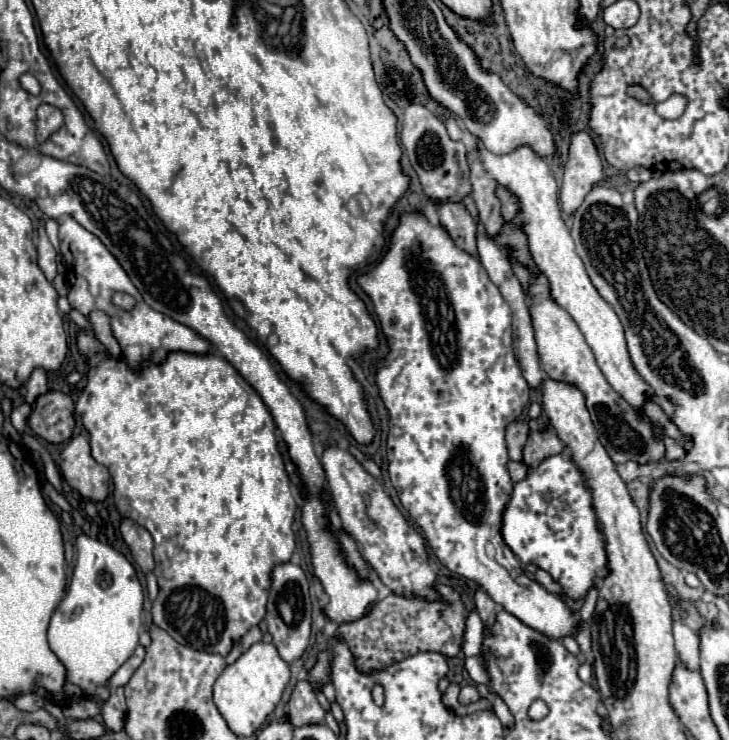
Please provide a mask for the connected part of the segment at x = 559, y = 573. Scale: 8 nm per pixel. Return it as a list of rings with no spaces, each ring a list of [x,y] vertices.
[[[551,455],[513,485],[511,499],[503,509],[501,535],[521,563],[547,571],[563,587],[563,595],[573,601],[585,599],[589,589],[597,589],[609,575],[605,537],[597,527],[593,493],[571,457]]]

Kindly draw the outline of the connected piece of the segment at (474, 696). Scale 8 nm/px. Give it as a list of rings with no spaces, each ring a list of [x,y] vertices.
[[[465,685],[465,687],[461,689],[459,703],[463,703],[463,705],[469,705],[469,703],[475,703],[475,701],[479,701],[479,699],[481,699],[481,695],[477,693],[477,689],[475,689],[473,685]]]

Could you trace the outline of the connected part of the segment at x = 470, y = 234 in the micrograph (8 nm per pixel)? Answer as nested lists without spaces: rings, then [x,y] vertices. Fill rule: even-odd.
[[[431,201],[435,211],[439,213],[441,225],[447,229],[447,233],[451,235],[451,239],[463,249],[469,251],[471,255],[477,255],[475,249],[475,231],[477,225],[475,221],[471,221],[471,215],[467,211],[467,207],[459,201]]]

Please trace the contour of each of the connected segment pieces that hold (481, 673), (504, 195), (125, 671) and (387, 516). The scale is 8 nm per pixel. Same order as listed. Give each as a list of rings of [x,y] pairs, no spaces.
[[[481,655],[465,657],[465,669],[467,669],[467,673],[469,673],[469,677],[473,681],[481,681],[481,683],[487,683],[489,681],[487,671],[485,671],[485,661],[481,659]]]
[[[497,187],[497,197],[501,199],[501,205],[503,205],[503,217],[505,217],[505,221],[511,221],[513,219],[513,215],[517,213],[517,197],[513,197],[507,189],[503,189],[503,187]]]
[[[139,645],[137,649],[135,649],[135,653],[115,671],[115,675],[109,679],[109,687],[121,687],[121,685],[127,685],[127,681],[131,679],[131,675],[135,673],[135,669],[141,665],[141,661],[143,661],[143,657],[145,657],[145,649]]]
[[[327,445],[323,449],[321,463],[327,475],[327,489],[331,493],[333,507],[341,521],[341,529],[355,539],[359,549],[363,549],[363,559],[383,581],[383,585],[401,597],[441,601],[443,597],[435,589],[437,575],[431,567],[425,539],[407,523],[391,497],[385,493],[383,485],[373,475],[369,475],[349,451],[341,447]]]

